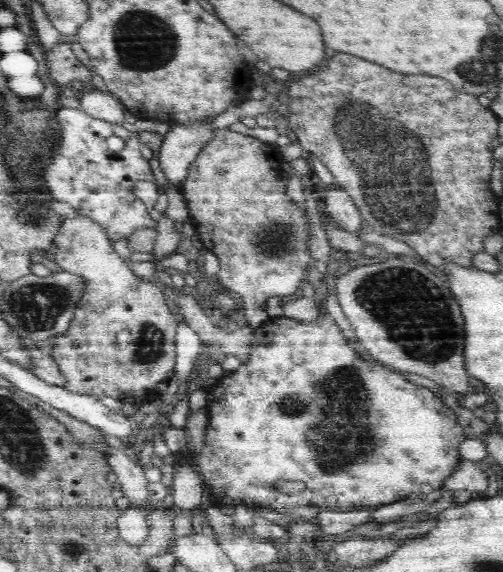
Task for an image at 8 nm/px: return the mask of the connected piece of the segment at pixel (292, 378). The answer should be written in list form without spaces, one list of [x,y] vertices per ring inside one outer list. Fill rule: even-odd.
[[[321,308],[321,316],[317,320],[311,320],[311,322],[297,322],[297,320],[289,320],[287,317],[271,317],[267,322],[262,322],[263,324],[259,328],[253,328],[255,336],[251,339],[251,352],[249,352],[247,364],[241,364],[241,368],[235,374],[225,376],[221,380],[221,384],[217,384],[215,390],[209,392],[209,414],[211,414],[209,422],[211,424],[209,424],[209,430],[207,430],[203,454],[199,458],[185,456],[183,460],[187,460],[189,465],[200,476],[203,476],[203,480],[211,488],[217,502],[221,500],[223,504],[227,504],[227,502],[233,502],[233,500],[249,498],[251,502],[263,508],[273,508],[276,513],[301,516],[301,518],[309,520],[314,516],[317,517],[321,510],[375,510],[381,505],[403,500],[408,494],[428,493],[432,490],[441,489],[444,486],[445,479],[457,470],[456,466],[462,460],[458,450],[466,436],[463,427],[457,422],[453,410],[449,409],[439,398],[439,395],[433,393],[430,389],[414,384],[404,375],[395,374],[395,371],[387,372],[385,366],[371,366],[371,370],[361,368],[361,364],[357,364],[357,360],[361,360],[359,352],[349,344],[349,340],[345,340],[341,328],[335,324],[335,320],[329,316],[329,313],[323,312],[323,310],[325,309]],[[349,414],[369,414],[367,428],[363,428],[359,422],[349,424]],[[319,432],[325,432],[325,436],[329,440],[317,440]],[[361,434],[367,434],[371,440],[363,440]],[[282,479],[291,482],[303,481],[306,487],[303,492],[287,495],[275,487],[275,482]]]

